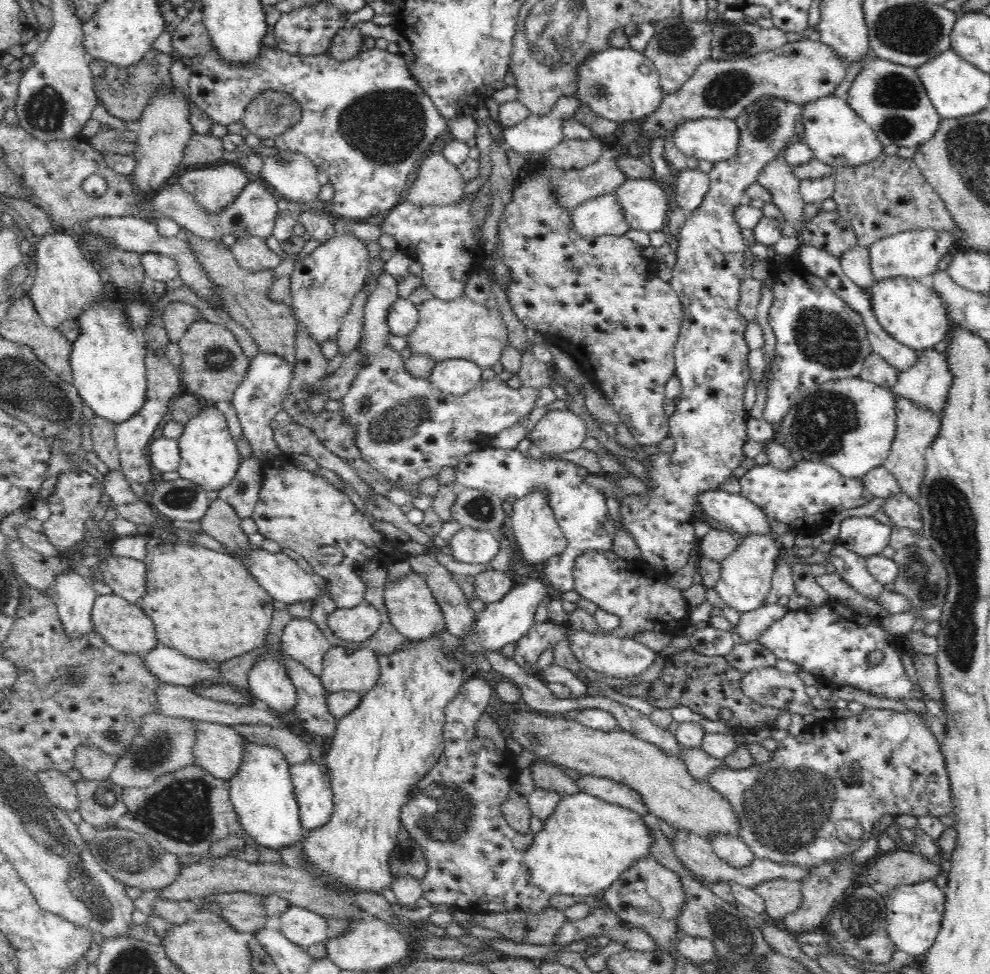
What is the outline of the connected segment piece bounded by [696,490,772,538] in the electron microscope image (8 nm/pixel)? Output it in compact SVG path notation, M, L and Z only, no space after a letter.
M706 490L696 496L696 506L722 526L734 528L740 536L772 534L766 514L742 494L730 494L726 490Z

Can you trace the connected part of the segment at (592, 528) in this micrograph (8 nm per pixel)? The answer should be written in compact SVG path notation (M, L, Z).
M484 448L470 452L458 466L456 466L456 484L458 488L476 488L486 490L492 494L498 494L502 500L516 502L524 498L528 490L544 490L548 492L548 502L556 514L556 520L568 540L568 548L550 558L546 562L546 582L560 590L562 594L574 590L574 564L578 556L588 552L614 552L614 540L616 540L616 528L614 520L604 506L602 492L594 490L586 482L582 482L578 466L554 456L544 456L542 460L530 460L526 454L520 454L518 450L504 450L504 448Z

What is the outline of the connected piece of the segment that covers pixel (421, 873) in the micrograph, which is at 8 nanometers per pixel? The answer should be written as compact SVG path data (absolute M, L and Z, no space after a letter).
M404 832L398 834L398 844L388 856L388 868L392 878L416 878L422 880L428 874L428 862L418 844Z

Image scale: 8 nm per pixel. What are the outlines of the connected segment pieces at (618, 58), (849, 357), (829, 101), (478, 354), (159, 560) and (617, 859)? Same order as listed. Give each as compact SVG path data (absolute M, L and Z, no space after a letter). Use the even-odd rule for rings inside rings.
M614 46L586 56L586 60L578 66L576 72L574 96L582 102L582 106L588 106L594 114L614 122L634 122L638 118L650 116L660 108L664 100L660 74L654 70L652 62L630 48Z
M780 256L776 264L768 264L774 292L774 302L768 312L768 324L772 326L776 336L776 352L772 370L768 374L768 402L764 410L764 420L776 428L778 424L782 424L790 408L794 408L794 404L816 386L830 384L830 380L858 378L866 358L872 354L874 348L868 340L862 316L854 308L850 308L850 304L846 304L840 296L836 296L836 292L826 284L826 280L822 280L818 274L808 272L804 264L794 260L794 256Z
M826 96L814 102L804 104L802 112L802 124L804 124L804 142L814 152L814 158L828 166L860 166L870 164L874 158L882 156L884 144L878 140L872 126L860 118L848 102L844 102L840 96Z
M462 296L460 300L426 300L416 306L420 320L416 328L406 336L408 338L408 350L412 354L428 356L436 362L444 360L470 360L478 364L480 368L492 368L496 362L500 362L502 348L508 342L506 338L506 326L496 310L484 308L482 304L476 304L474 300Z
M148 536L148 554L144 560L146 566L146 592L136 604L150 616L156 630L158 646L168 646L182 652L188 658L202 662L226 662L234 656L244 656L258 646L266 644L268 630L274 620L272 596L256 582L248 568L226 554L212 552L204 546L184 544L184 542L166 542L160 536Z
M582 790L574 796L562 798L554 814L544 820L544 828L534 834L532 844L526 848L524 868L530 872L530 886L540 890L544 896L576 896L576 898L594 898L610 888L620 874L626 872L634 860L650 856L650 832L642 822L642 816L634 810L620 808L598 796L584 794Z

